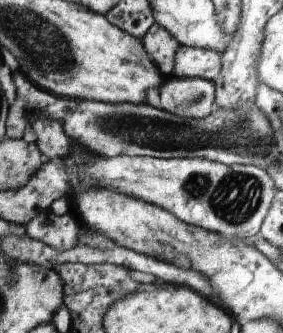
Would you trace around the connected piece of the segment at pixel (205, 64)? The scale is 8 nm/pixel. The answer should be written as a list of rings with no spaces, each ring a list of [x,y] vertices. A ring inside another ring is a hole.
[[[179,45],[174,54],[173,76],[201,77],[214,81],[219,76],[222,62],[220,53],[214,49]]]

